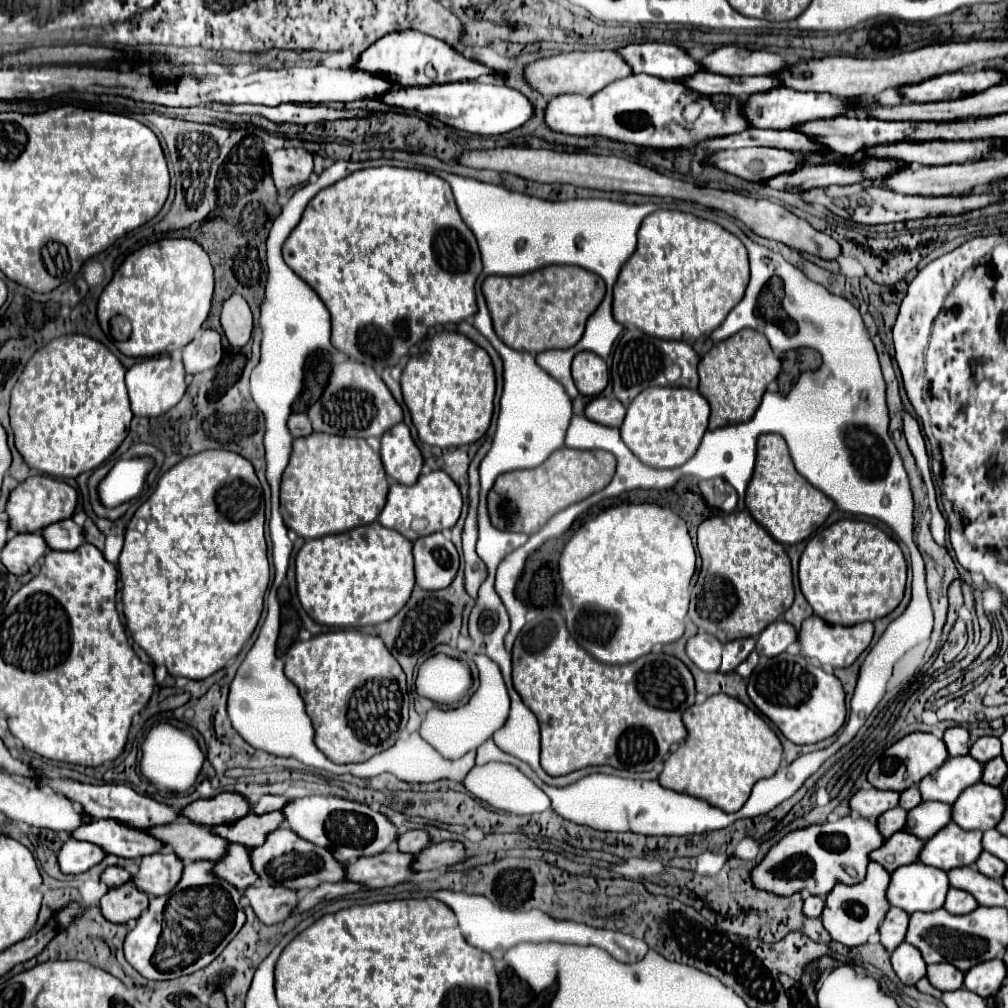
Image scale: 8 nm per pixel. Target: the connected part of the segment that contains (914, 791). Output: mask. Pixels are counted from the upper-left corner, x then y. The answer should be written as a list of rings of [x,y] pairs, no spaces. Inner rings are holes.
[[[910,786],[910,788],[904,790],[902,796],[900,796],[900,806],[902,806],[904,810],[912,810],[912,808],[916,808],[920,802],[922,802],[922,796],[920,796],[918,786]]]

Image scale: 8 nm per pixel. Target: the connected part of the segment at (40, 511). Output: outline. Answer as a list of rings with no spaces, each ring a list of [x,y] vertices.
[[[30,476],[22,484],[18,484],[16,490],[12,490],[6,512],[10,516],[10,528],[14,532],[40,532],[46,526],[66,520],[74,514],[78,504],[78,492],[70,484],[50,478],[50,476]]]

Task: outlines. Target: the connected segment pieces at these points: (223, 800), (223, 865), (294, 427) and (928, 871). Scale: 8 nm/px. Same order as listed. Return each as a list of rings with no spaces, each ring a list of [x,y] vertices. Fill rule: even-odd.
[[[224,792],[208,800],[196,800],[188,804],[180,816],[200,826],[218,826],[232,824],[250,812],[250,804],[244,796]]]
[[[230,844],[228,856],[222,856],[214,862],[212,874],[220,880],[228,880],[228,884],[232,884],[238,890],[244,890],[258,880],[250,864],[248,848],[244,848],[242,844]]]
[[[292,414],[290,420],[288,420],[288,428],[290,428],[290,432],[292,432],[294,438],[312,434],[312,424],[310,424],[310,420],[308,420],[306,414]]]
[[[914,862],[892,872],[888,900],[892,906],[898,906],[908,914],[916,910],[932,912],[944,906],[948,888],[950,880],[944,870]]]

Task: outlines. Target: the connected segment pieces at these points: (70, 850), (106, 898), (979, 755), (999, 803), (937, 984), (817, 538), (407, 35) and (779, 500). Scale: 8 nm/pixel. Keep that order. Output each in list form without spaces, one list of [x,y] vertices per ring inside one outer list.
[[[68,840],[58,852],[58,864],[62,874],[82,874],[96,866],[104,858],[104,850],[94,844],[80,844],[78,840]]]
[[[132,882],[122,884],[118,888],[110,888],[100,900],[100,912],[106,920],[114,924],[126,924],[128,920],[136,920],[148,908],[148,896]]]
[[[982,736],[982,738],[978,738],[978,740],[972,744],[970,754],[972,754],[978,762],[986,764],[988,760],[992,760],[992,758],[996,758],[996,756],[1002,754],[1002,744],[1000,744],[1000,740],[994,738],[994,736]]]
[[[974,784],[962,792],[954,802],[952,820],[964,830],[988,830],[994,828],[1006,810],[1000,788],[990,784]]]
[[[930,964],[926,978],[934,988],[940,988],[944,992],[960,990],[964,986],[964,972],[960,972],[952,964]]]
[[[840,520],[816,532],[800,556],[800,590],[814,614],[830,624],[854,626],[890,614],[904,596],[906,560],[900,546],[878,526]]]
[[[404,30],[404,32],[390,32],[378,42],[374,42],[358,60],[356,68],[378,74],[388,78],[394,84],[400,86],[430,86],[430,84],[446,84],[446,82],[458,82],[458,80],[476,80],[482,76],[496,76],[498,72],[466,58],[464,54],[456,52],[452,46],[444,44],[442,40],[420,34],[416,30]]]
[[[762,434],[758,438],[754,476],[746,490],[746,508],[774,540],[780,544],[798,544],[826,522],[834,502],[796,472],[788,446],[778,434]]]

